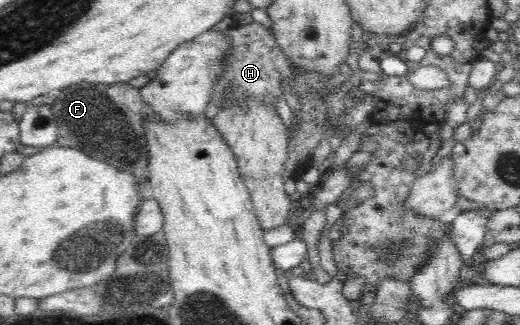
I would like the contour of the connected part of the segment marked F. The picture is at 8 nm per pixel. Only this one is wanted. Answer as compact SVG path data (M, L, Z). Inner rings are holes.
M86 82L72 84L55 94L51 109L58 123L57 147L76 148L91 158L104 161L136 179L142 179L142 183L147 185L145 172L149 157L144 120L154 120L156 114L142 100L139 88L134 88L129 83ZM98 108L102 108L102 112Z

